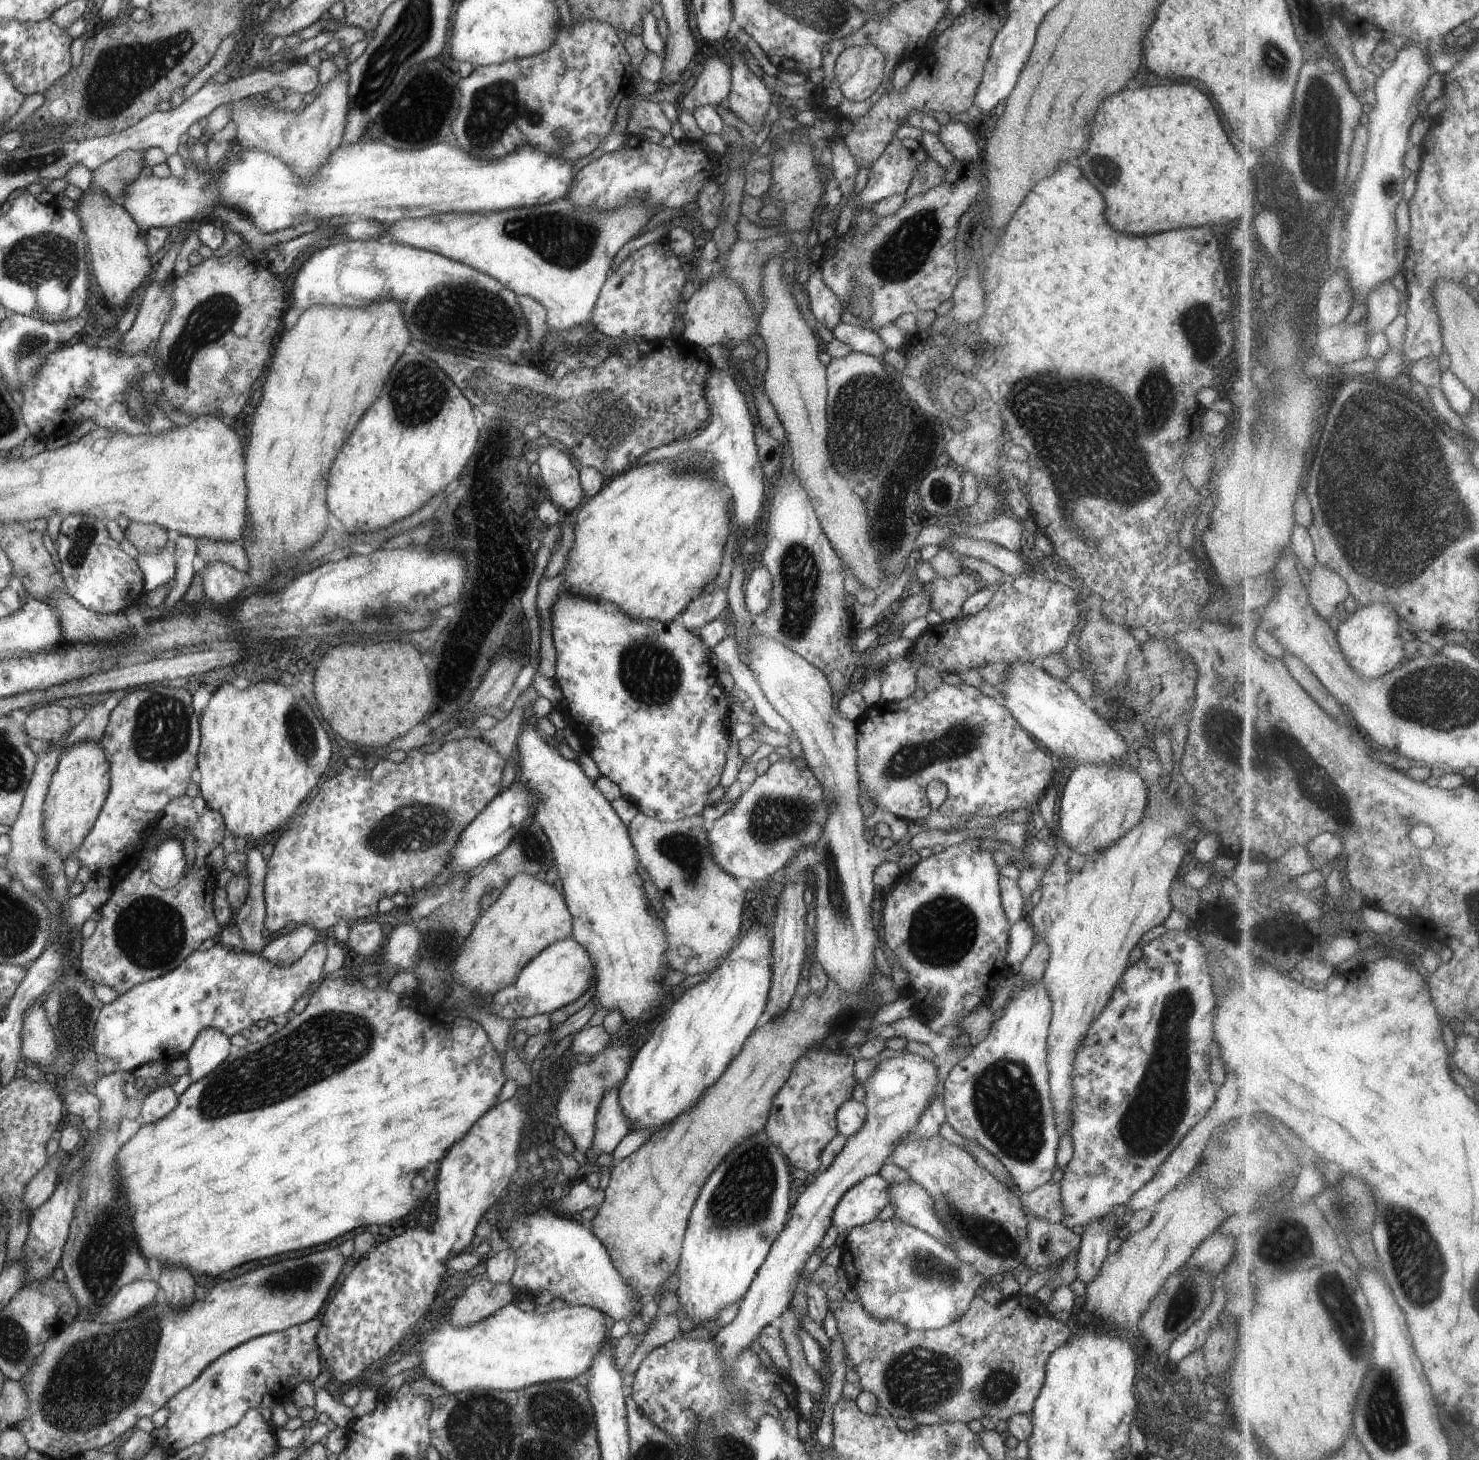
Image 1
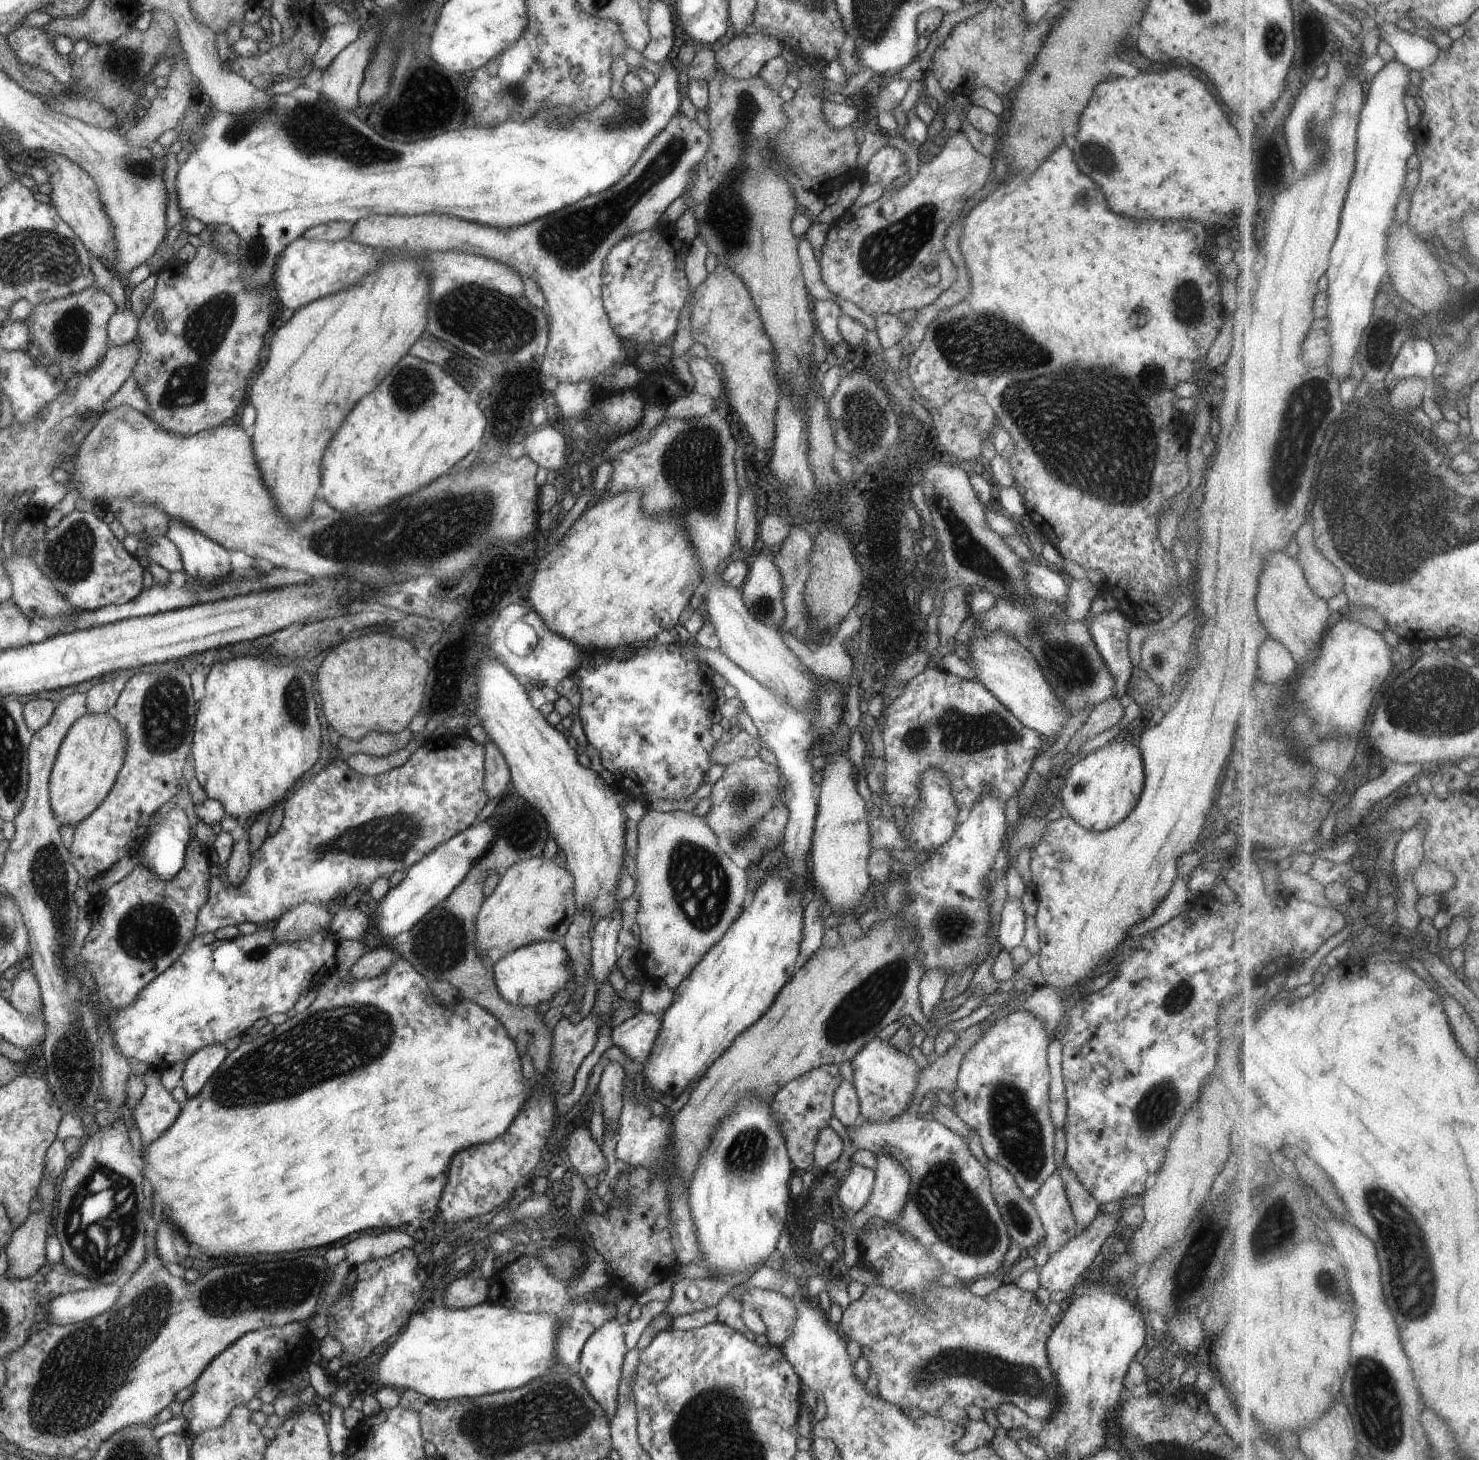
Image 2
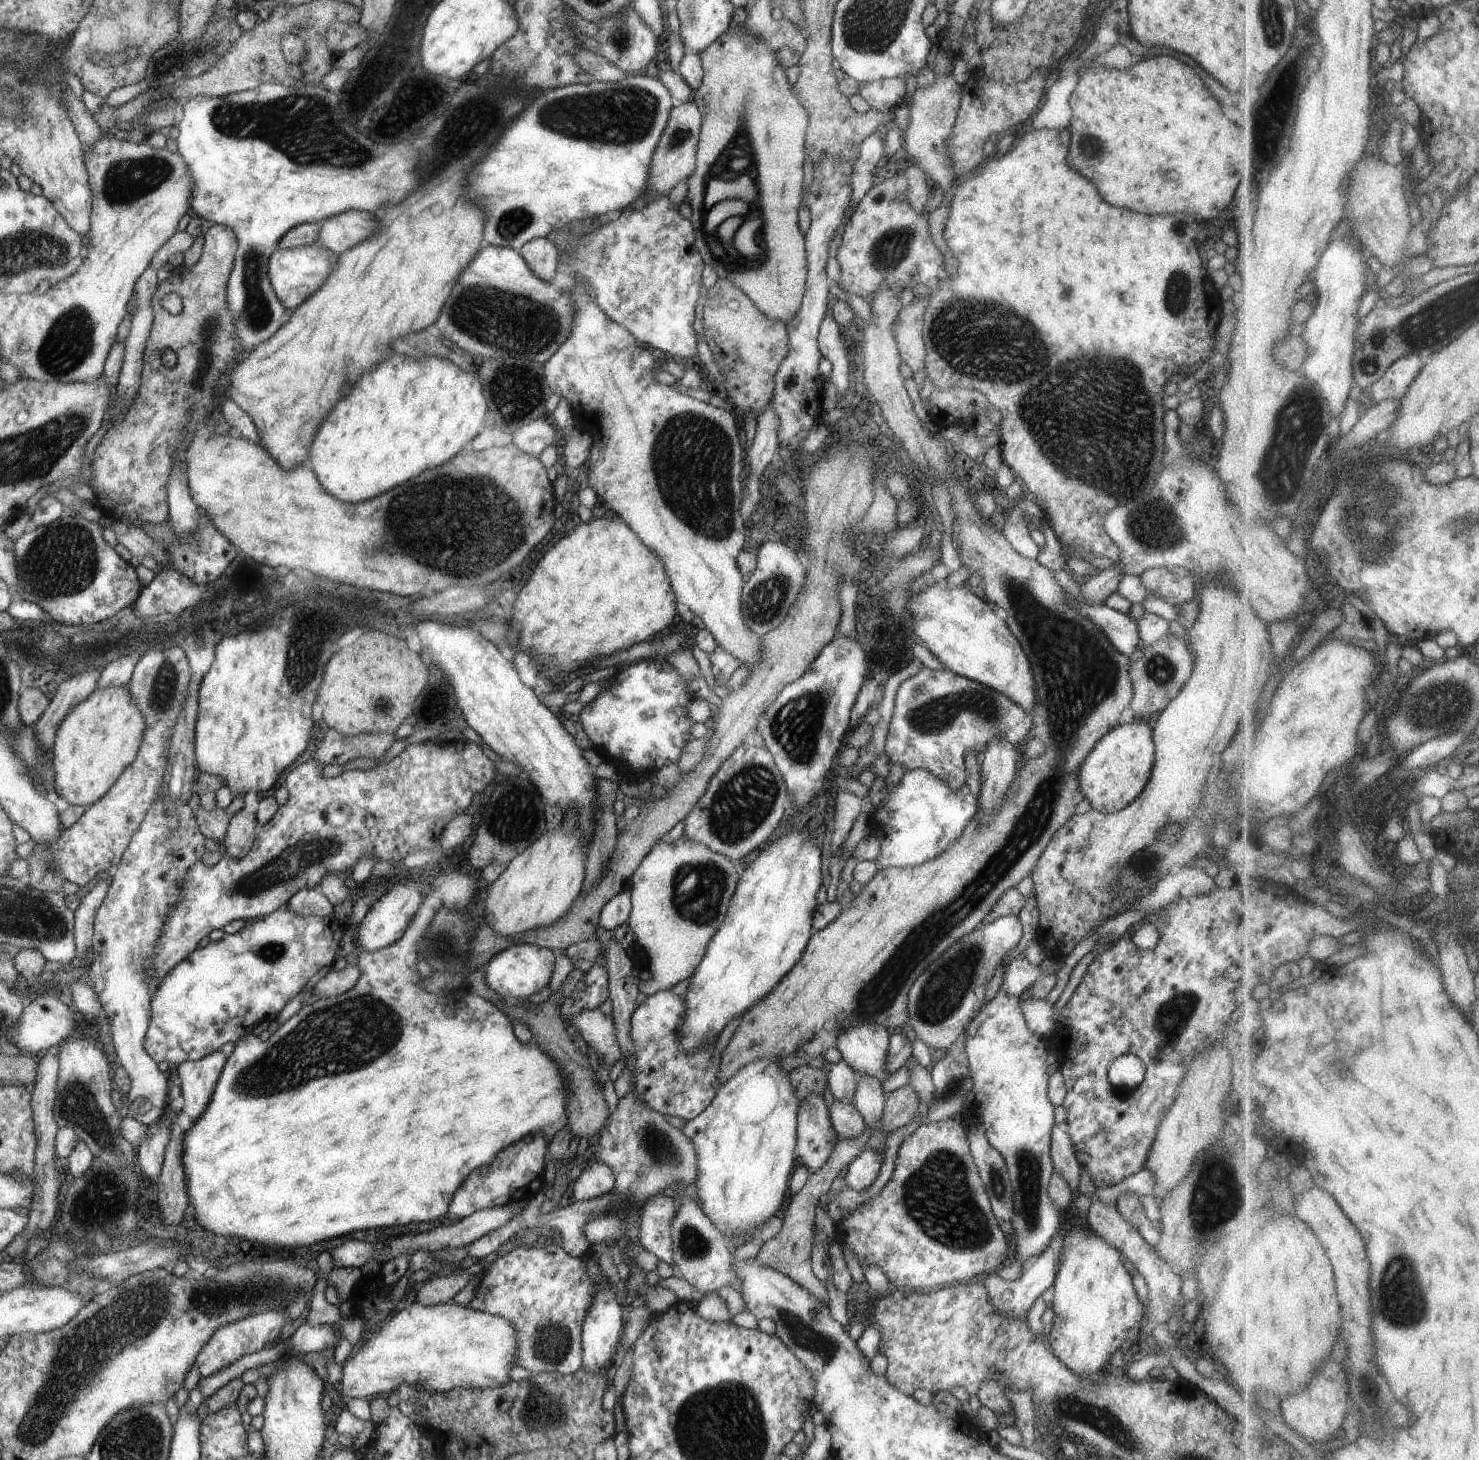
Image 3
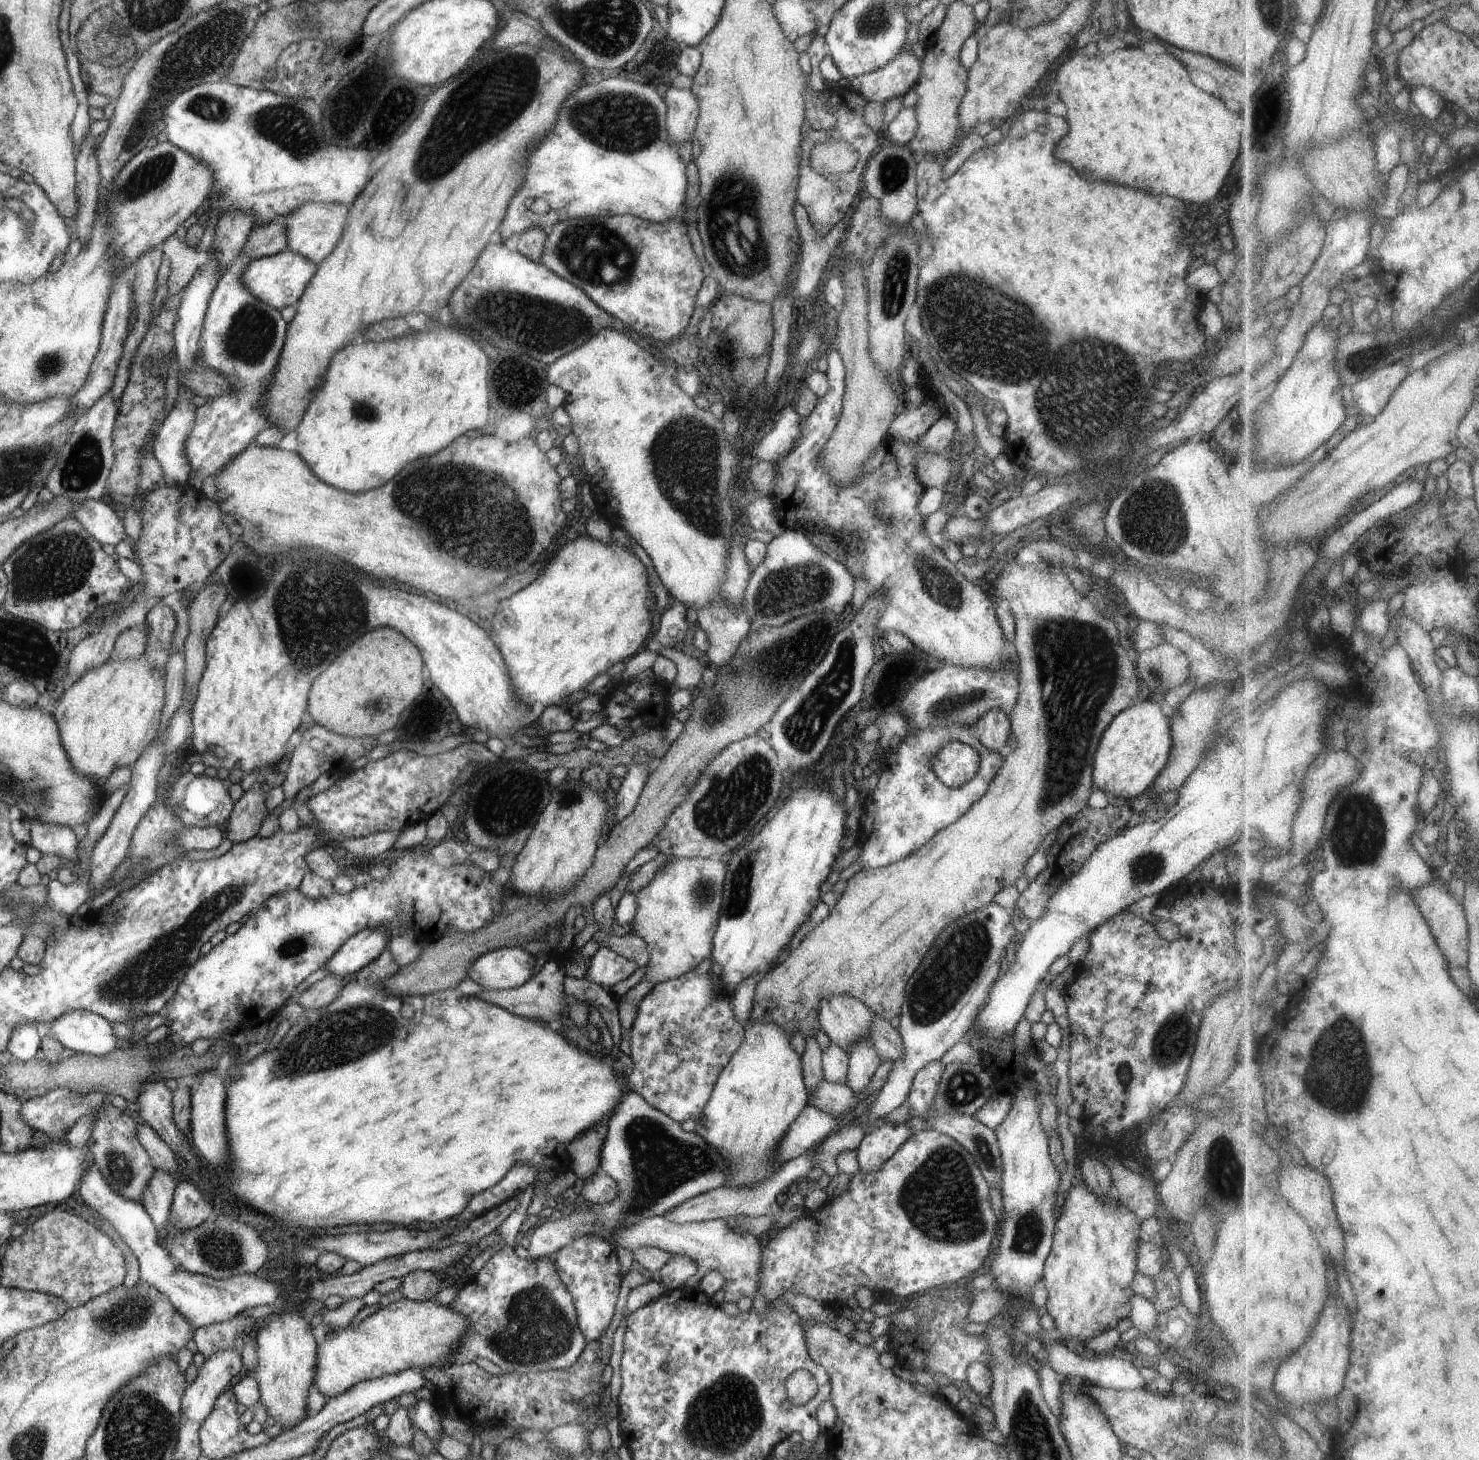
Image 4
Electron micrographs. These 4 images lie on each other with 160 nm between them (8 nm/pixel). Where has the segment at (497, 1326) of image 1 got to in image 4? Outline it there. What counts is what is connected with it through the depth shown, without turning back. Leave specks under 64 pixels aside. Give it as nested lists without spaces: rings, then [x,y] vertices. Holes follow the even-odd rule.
[[[395,1297],[382,1310],[365,1318],[359,1326],[354,1326],[351,1321],[347,1327],[334,1331],[329,1336],[320,1335],[318,1372],[314,1387],[331,1399],[368,1379],[377,1379],[406,1369],[425,1369],[426,1367],[444,1369],[454,1365],[456,1362],[451,1362],[451,1357],[469,1330],[468,1324],[467,1318],[463,1317],[462,1313],[452,1310],[449,1305],[432,1302],[432,1300],[418,1302],[413,1299]]]

